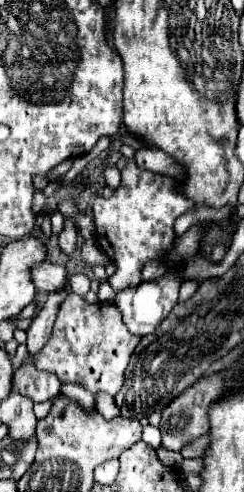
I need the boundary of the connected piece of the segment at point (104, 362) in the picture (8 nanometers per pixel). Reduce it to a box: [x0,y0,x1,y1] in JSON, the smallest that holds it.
[26,293,140,397]

